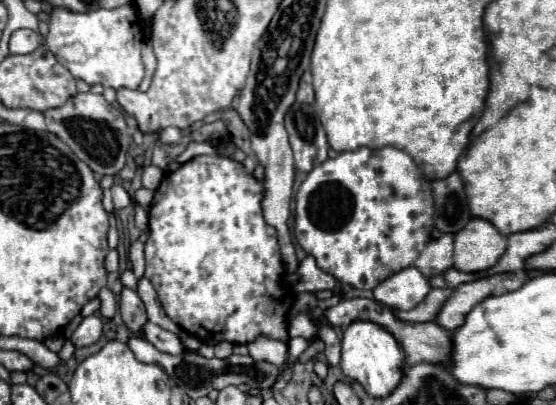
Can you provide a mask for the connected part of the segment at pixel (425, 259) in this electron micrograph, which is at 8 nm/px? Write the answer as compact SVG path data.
M442 234L438 240L430 240L424 252L418 256L414 266L426 276L442 274L444 270L452 268L452 234Z

